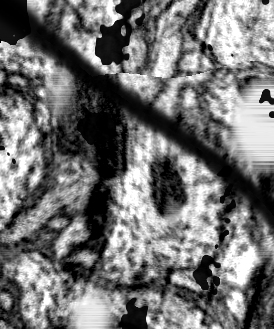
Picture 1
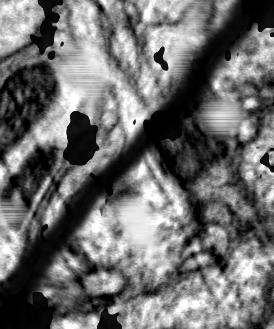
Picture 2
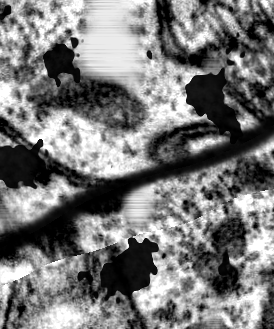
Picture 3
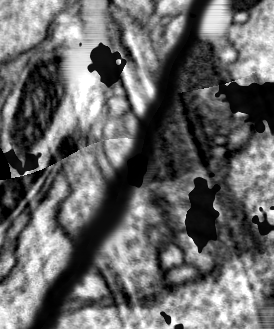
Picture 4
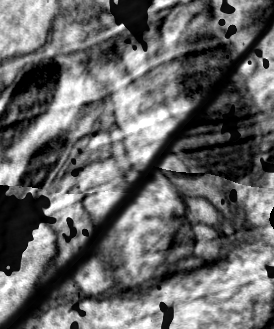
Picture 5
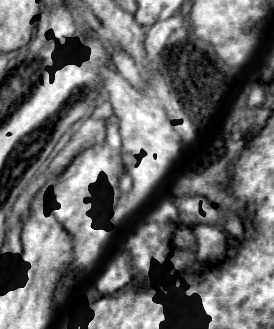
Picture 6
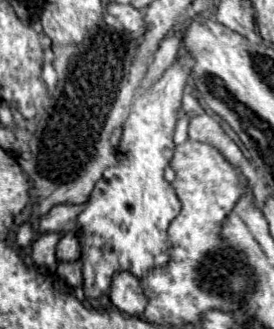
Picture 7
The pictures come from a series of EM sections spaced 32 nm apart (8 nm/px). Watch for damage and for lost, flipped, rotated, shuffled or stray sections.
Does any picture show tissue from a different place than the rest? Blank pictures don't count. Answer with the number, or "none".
3

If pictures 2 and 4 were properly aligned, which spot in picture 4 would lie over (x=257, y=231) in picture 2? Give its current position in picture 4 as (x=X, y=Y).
(x=249, y=247)

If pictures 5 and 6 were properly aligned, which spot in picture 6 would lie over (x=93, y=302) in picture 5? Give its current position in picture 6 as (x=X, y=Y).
(x=109, y=300)

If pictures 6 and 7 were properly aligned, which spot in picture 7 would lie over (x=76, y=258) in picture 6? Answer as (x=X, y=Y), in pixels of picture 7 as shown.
(x=214, y=245)

